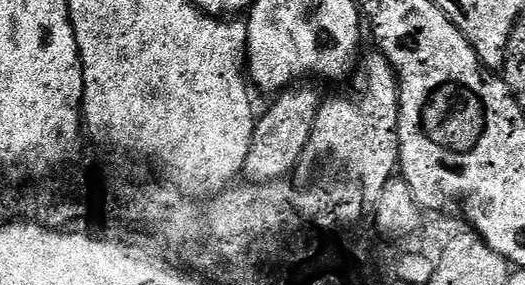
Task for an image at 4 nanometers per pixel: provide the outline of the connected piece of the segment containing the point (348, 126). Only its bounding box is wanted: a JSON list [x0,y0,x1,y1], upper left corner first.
[296,54,400,191]

